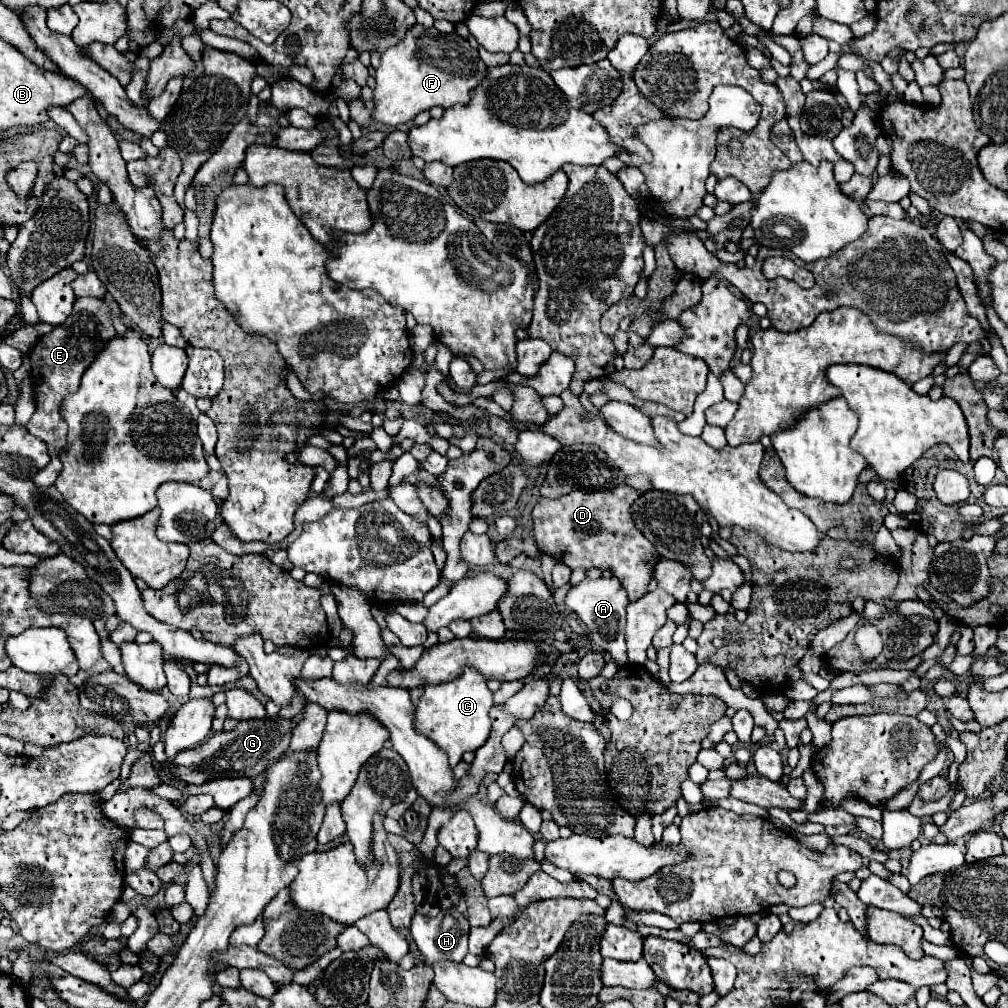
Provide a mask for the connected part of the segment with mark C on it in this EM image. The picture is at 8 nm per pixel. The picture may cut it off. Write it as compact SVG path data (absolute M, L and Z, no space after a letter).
M466 666L456 680L426 684L420 704L416 706L418 732L426 732L426 736L430 736L436 744L442 744L450 756L450 764L456 766L466 750L478 750L482 744L486 744L492 728L492 720L488 716L492 706L494 692L488 688L488 678L476 668Z

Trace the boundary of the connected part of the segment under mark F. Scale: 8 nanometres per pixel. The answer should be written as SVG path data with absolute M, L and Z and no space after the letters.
M414 24L406 30L404 38L382 52L380 66L376 68L376 88L374 88L374 110L372 120L386 126L408 124L412 118L432 106L450 108L454 104L466 104L470 100L470 90L482 80L486 66L468 40L456 32L444 34L434 26L424 28Z

